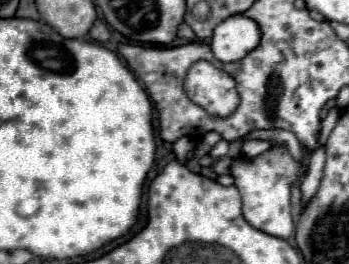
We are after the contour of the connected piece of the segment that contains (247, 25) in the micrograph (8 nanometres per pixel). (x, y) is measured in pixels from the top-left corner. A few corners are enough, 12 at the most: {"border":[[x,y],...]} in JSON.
{"border":[[231,16],[213,30],[221,62],[241,60],[259,44],[257,24]]}

